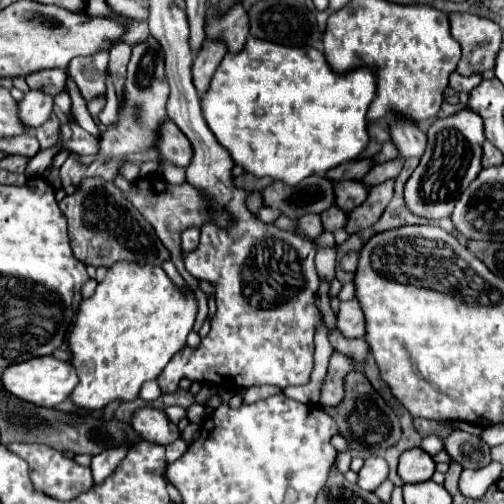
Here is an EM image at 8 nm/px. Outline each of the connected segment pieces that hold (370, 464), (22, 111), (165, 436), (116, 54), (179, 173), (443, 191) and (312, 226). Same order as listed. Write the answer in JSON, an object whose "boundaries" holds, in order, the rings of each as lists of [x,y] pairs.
{"boundaries":[[[[369,457],[369,459],[365,459],[365,465],[359,471],[357,485],[365,491],[375,491],[387,479],[387,473],[389,473],[389,467],[387,467],[385,459]]],[[[27,91],[23,101],[19,103],[19,117],[27,128],[37,128],[45,123],[53,113],[53,95],[47,95],[45,91]]],[[[141,407],[131,417],[131,427],[151,443],[169,445],[179,439],[179,429],[173,425],[161,409],[155,407]]],[[[115,41],[109,51],[111,51],[109,63],[127,63],[131,59],[131,47],[123,41]]],[[[163,163],[163,173],[171,185],[183,185],[185,183],[185,171],[183,169],[177,169],[177,167],[171,167],[169,163]]],[[[463,109],[447,119],[437,119],[429,127],[427,137],[427,151],[405,183],[405,205],[419,217],[443,219],[451,217],[459,195],[481,171],[481,155],[485,143],[483,121],[477,113],[471,113],[471,109]]],[[[303,215],[299,219],[301,231],[305,231],[309,237],[319,237],[323,233],[323,223],[319,215]]]]}

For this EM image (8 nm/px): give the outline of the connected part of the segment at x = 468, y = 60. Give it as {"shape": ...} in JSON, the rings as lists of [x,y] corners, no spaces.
{"shape":[[[451,13],[451,35],[461,43],[463,57],[457,65],[461,75],[483,73],[495,67],[495,57],[503,45],[501,27],[479,15]]]}

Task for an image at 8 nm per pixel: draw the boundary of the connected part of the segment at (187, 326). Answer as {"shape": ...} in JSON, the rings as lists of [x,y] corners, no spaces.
{"shape":[[[131,261],[113,263],[107,269],[105,279],[97,285],[93,297],[83,299],[75,327],[69,335],[69,349],[73,353],[73,367],[79,375],[79,383],[71,393],[71,399],[83,409],[101,409],[115,399],[131,401],[139,395],[145,381],[157,379],[169,359],[185,347],[187,335],[193,329],[197,315],[195,291],[187,285],[189,293],[183,293],[161,267],[139,265]]]}

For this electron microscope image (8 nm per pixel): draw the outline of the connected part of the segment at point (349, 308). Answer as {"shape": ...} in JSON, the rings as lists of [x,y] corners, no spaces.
{"shape":[[[357,299],[341,303],[337,313],[337,327],[343,331],[343,335],[365,337],[365,317]]]}

